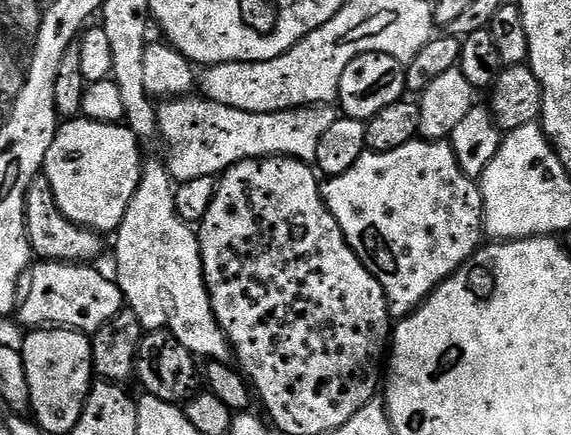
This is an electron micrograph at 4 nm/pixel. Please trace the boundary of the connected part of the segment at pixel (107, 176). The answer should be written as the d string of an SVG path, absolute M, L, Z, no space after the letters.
M67 119L55 132L43 164L57 207L74 225L85 225L100 235L116 232L125 219L129 199L143 175L140 141L126 124L110 125L86 119Z

